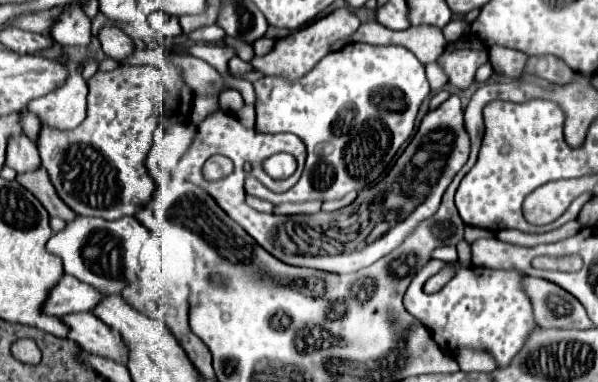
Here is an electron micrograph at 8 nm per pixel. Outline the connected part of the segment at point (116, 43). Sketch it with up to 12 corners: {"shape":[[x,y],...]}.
{"shape":[[119,27],[99,33],[105,55],[117,63],[135,51],[133,39]]}

